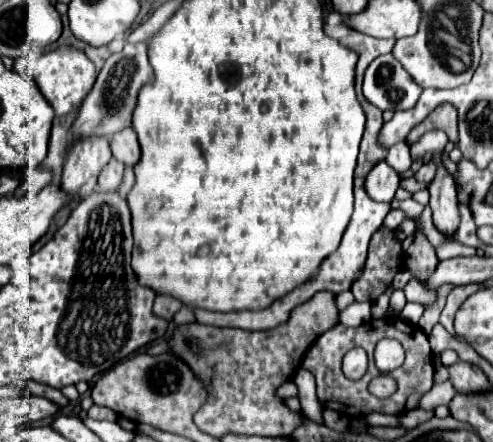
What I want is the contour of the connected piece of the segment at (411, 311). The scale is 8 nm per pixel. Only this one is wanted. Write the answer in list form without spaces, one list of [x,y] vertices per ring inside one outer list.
[[[406,303],[406,307],[402,309],[402,313],[400,313],[400,317],[404,319],[404,321],[410,321],[410,323],[416,323],[420,317],[422,317],[422,313],[424,313],[424,307],[420,305],[420,303]]]

